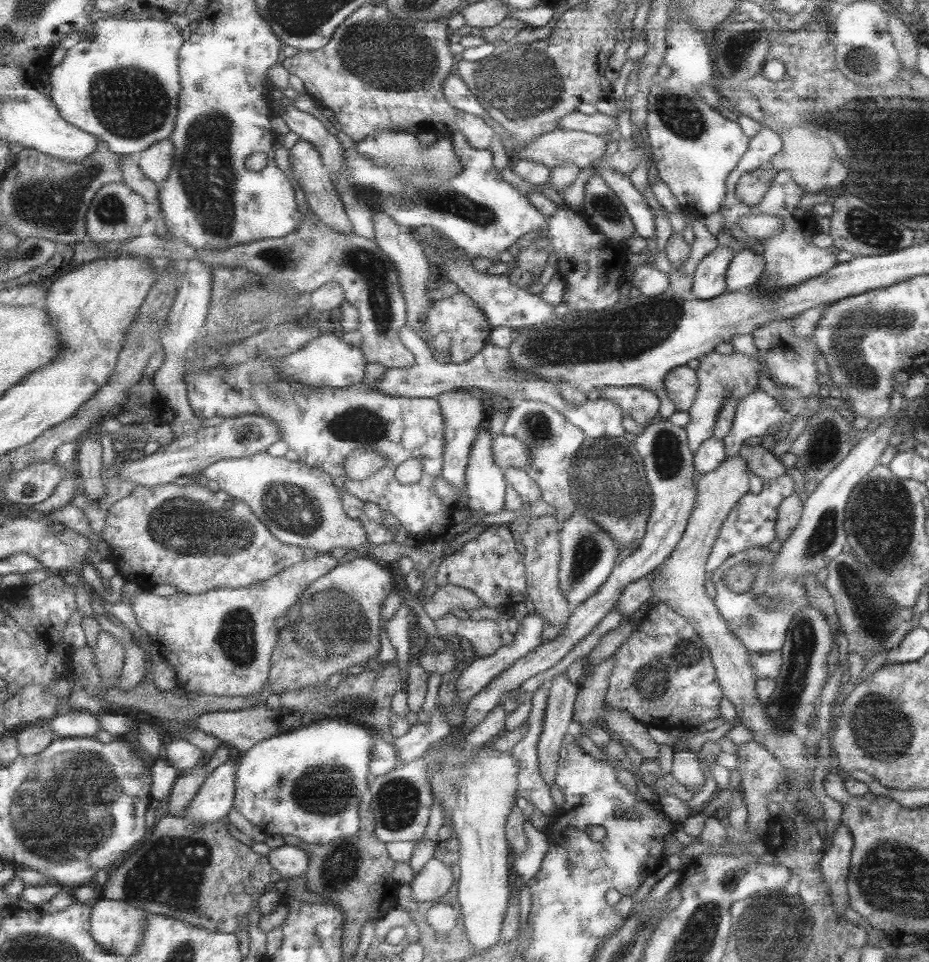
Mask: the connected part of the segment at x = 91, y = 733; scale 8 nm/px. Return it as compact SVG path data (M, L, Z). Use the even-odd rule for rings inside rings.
M73 710L48 721L57 739L65 737L95 737L102 729L95 714Z

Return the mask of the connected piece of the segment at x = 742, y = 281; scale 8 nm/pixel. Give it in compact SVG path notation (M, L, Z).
M741 249L727 271L727 292L733 293L755 284L763 270L763 259L756 249Z

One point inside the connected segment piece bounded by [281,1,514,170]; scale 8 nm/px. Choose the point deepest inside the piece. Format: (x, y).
(379, 72)

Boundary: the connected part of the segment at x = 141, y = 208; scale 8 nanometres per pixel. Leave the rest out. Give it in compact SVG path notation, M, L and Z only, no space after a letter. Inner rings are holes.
M124 182L111 183L98 190L87 217L88 236L100 245L114 244L139 236L141 226L147 222L147 204L142 196Z

